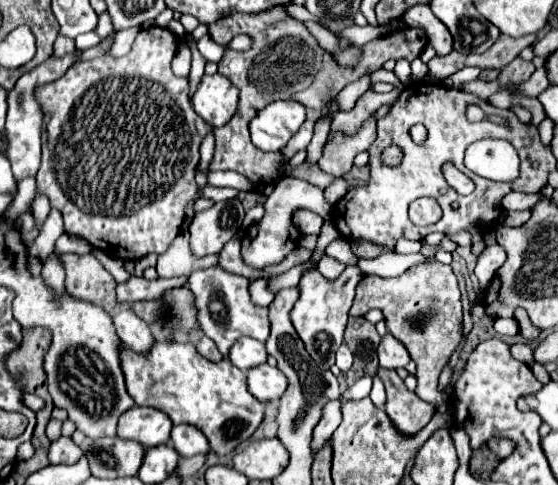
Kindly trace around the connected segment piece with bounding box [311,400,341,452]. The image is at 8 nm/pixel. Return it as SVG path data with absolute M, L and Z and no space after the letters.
M331 400L323 406L323 414L321 414L321 420L319 424L315 426L315 432L313 432L313 442L311 442L311 448L313 452L317 452L335 432L335 428L341 424L341 402L339 400Z

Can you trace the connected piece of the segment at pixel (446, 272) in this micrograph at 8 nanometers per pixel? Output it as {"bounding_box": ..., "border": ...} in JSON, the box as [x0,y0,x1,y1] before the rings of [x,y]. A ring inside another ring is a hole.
{"bounding_box":[349,262,463,406],"border":[[[423,262],[411,266],[397,278],[363,276],[357,284],[355,300],[349,310],[351,316],[363,316],[369,308],[379,308],[387,320],[387,330],[405,344],[411,360],[417,364],[417,390],[425,402],[433,406],[443,404],[443,394],[438,389],[441,370],[449,362],[453,350],[463,340],[463,316],[461,316],[461,294],[457,278],[451,266],[439,262]]]}

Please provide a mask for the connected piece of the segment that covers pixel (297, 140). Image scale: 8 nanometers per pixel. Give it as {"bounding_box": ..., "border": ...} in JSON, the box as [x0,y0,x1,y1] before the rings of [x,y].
{"bounding_box":[281,118,317,156],"border":[[[307,118],[305,122],[303,122],[303,126],[299,128],[299,132],[289,140],[289,144],[281,150],[281,154],[285,154],[285,156],[293,156],[297,150],[301,150],[301,148],[307,148],[307,144],[311,142],[311,136],[313,136],[313,126],[315,126],[315,120],[317,118]]]}

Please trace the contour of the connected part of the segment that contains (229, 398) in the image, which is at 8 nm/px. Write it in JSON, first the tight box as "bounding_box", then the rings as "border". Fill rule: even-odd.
{"bounding_box":[119,340,265,456],"border":[[[175,340],[157,342],[155,346],[151,346],[151,352],[147,352],[147,356],[139,356],[137,352],[131,352],[131,348],[125,348],[125,344],[121,344],[119,358],[121,358],[127,392],[135,400],[135,404],[151,406],[165,412],[173,420],[173,424],[197,426],[205,434],[211,450],[217,452],[219,456],[225,456],[237,444],[247,440],[263,420],[265,406],[247,390],[247,376],[237,366],[233,366],[227,358],[217,364],[209,362],[203,356],[199,356],[193,344],[175,342]]]}

